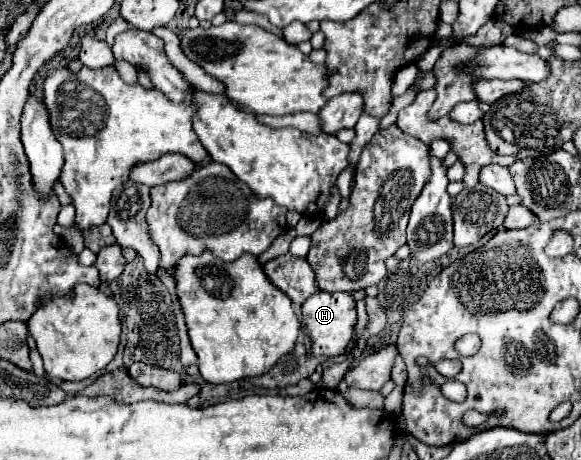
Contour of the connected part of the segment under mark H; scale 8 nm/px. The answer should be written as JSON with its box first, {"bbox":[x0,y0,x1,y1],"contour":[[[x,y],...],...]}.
{"bbox":[302,292,356,356],"contour":[[[316,292],[302,304],[302,322],[306,334],[312,340],[314,356],[342,356],[356,326],[356,302],[348,292]]]}

